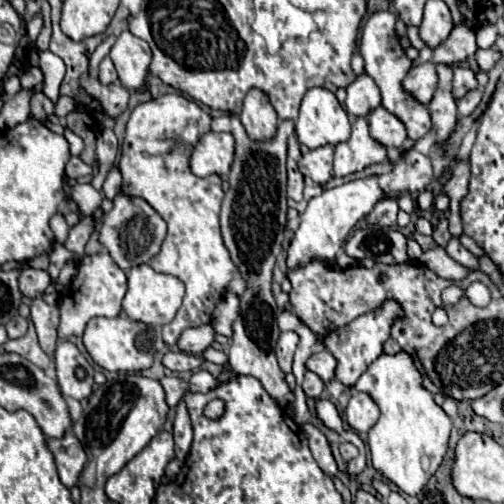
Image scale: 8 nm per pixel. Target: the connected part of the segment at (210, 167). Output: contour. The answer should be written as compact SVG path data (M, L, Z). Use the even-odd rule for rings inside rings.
M206 132L192 148L190 170L196 176L228 174L234 158L234 138L224 132Z

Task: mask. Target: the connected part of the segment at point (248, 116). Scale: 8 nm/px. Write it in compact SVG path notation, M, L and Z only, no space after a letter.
M252 88L246 94L240 120L250 138L272 138L278 124L276 110L272 108L268 94L264 94L258 88Z

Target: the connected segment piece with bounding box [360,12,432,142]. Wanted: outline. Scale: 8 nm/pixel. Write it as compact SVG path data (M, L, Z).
M376 12L376 14L372 14L368 18L364 30L362 30L360 54L362 54L364 62L366 62L366 74L376 82L376 86L382 92L382 106L388 112L392 112L406 126L408 138L410 138L410 142L414 142L414 140L424 138L430 132L432 122L430 122L428 110L420 102L414 102L414 98L410 98L410 94L406 94L402 90L402 78L408 74L412 62L406 58L406 54L404 54L404 50L402 50L402 46L398 42L394 22L396 22L396 18L394 18L392 12Z

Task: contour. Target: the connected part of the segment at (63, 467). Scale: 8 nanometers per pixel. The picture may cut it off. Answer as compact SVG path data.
M66 434L66 438L48 440L48 446L54 454L62 484L66 488L74 488L86 464L86 452L82 450L82 444L78 442L78 438L74 438L74 434Z

